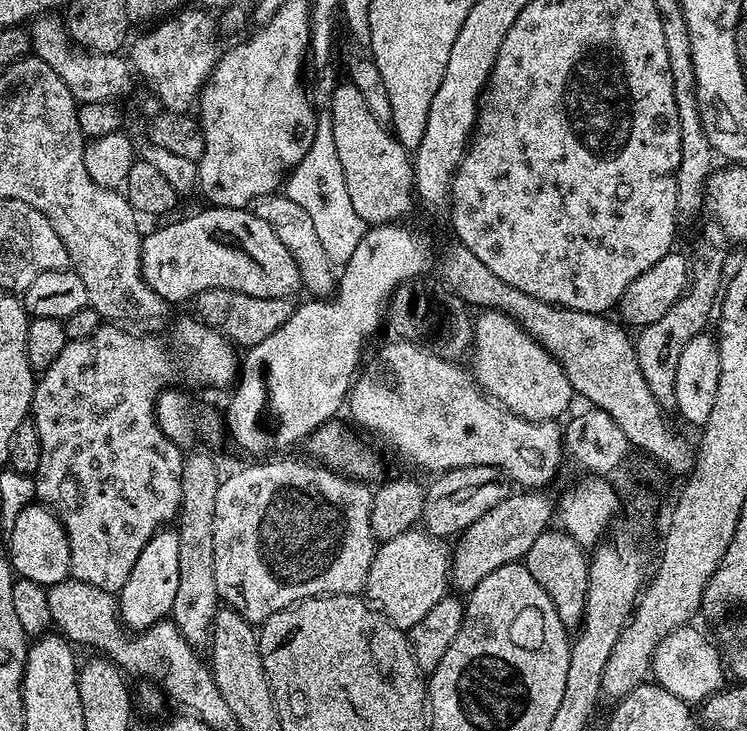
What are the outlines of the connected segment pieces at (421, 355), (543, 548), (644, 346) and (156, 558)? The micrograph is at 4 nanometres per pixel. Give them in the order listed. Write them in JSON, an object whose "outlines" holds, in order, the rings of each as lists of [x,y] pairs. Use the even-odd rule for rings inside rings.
{"outlines":[[[[399,338],[391,341],[381,350],[380,356],[384,359],[384,368],[392,375],[392,384],[387,384],[380,376],[364,376],[353,383],[346,401],[346,412],[352,415],[352,420],[360,428],[365,428],[368,432],[373,432],[386,447],[392,452],[397,452],[408,464],[417,464],[420,468],[425,468],[431,474],[449,472],[455,468],[465,468],[466,466],[490,466],[497,468],[499,472],[504,473],[513,485],[519,486],[524,490],[544,490],[547,484],[556,476],[556,471],[560,468],[560,463],[565,463],[566,449],[564,446],[564,429],[556,420],[527,420],[518,414],[514,414],[503,404],[489,398],[483,390],[477,385],[475,379],[467,371],[460,369],[459,363],[451,360],[444,360],[441,356],[435,356],[433,352],[425,350],[421,345],[412,343],[411,340],[401,340]]],[[[549,527],[547,532],[538,534],[534,546],[524,556],[522,563],[530,575],[550,594],[554,602],[554,610],[558,610],[558,618],[562,618],[565,628],[569,630],[579,629],[584,619],[584,607],[586,606],[586,594],[588,593],[588,561],[589,553],[570,533],[559,527]]],[[[713,226],[704,236],[704,241],[696,248],[696,257],[690,260],[690,283],[688,291],[680,297],[680,301],[666,312],[658,322],[647,324],[639,329],[635,337],[638,366],[642,366],[642,378],[646,378],[646,386],[650,386],[650,394],[665,409],[672,410],[676,406],[674,394],[674,378],[678,378],[678,362],[682,358],[682,350],[698,333],[709,326],[708,319],[713,319],[714,309],[718,304],[718,297],[725,283],[722,266],[726,255],[726,237],[719,227]]],[[[165,526],[146,542],[130,578],[118,593],[119,619],[128,630],[141,630],[154,626],[160,620],[168,620],[172,614],[174,598],[178,595],[178,534]]]]}

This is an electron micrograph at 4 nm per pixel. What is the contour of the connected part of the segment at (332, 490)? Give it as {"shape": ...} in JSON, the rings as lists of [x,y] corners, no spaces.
{"shape":[[[272,458],[267,462],[252,462],[249,468],[240,468],[237,472],[226,475],[220,481],[218,498],[214,502],[214,582],[221,601],[233,608],[238,615],[244,617],[249,624],[259,625],[267,616],[290,608],[302,600],[310,600],[317,596],[335,596],[337,594],[360,594],[364,592],[364,583],[370,574],[370,562],[374,562],[374,554],[378,541],[370,526],[370,510],[372,509],[373,489],[367,483],[349,478],[342,472],[324,467],[311,459],[284,460],[288,458]]]}

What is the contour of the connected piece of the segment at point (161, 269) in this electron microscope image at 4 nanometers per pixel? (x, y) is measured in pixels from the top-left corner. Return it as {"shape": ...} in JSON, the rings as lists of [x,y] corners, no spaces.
{"shape":[[[215,206],[205,207],[205,212],[196,212],[193,216],[188,216],[185,220],[176,220],[173,224],[164,224],[161,228],[156,228],[152,233],[145,235],[140,241],[140,269],[144,275],[144,280],[154,290],[154,294],[158,294],[162,299],[168,301],[169,305],[176,306],[183,300],[191,301],[200,292],[206,290],[214,290],[221,288],[222,290],[238,290],[242,294],[250,294],[254,298],[288,298],[293,294],[295,288],[301,287],[300,271],[294,262],[294,258],[290,254],[290,250],[286,250],[286,246],[282,246],[282,238],[278,238],[278,234],[274,234],[274,230],[270,230],[270,226],[266,222],[262,222],[262,218],[258,218],[255,211],[248,208],[217,208]]]}

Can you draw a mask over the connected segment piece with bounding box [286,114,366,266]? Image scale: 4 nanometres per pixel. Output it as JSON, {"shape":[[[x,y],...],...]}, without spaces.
{"shape":[[[324,114],[317,119],[314,142],[310,150],[298,162],[286,177],[286,194],[314,221],[314,231],[322,242],[322,250],[326,250],[328,259],[333,265],[347,264],[350,254],[362,242],[366,225],[358,214],[354,214],[354,206],[350,206],[350,194],[346,194],[346,178],[342,174],[342,162],[338,162],[338,150],[334,150],[334,134],[332,133],[332,117]]]}

